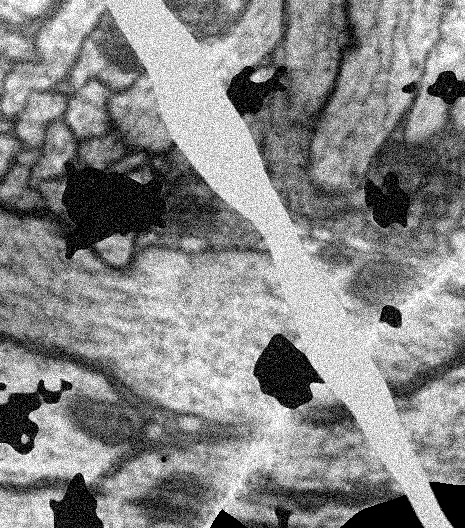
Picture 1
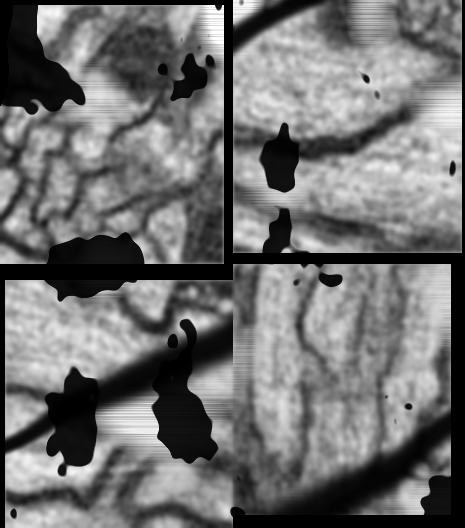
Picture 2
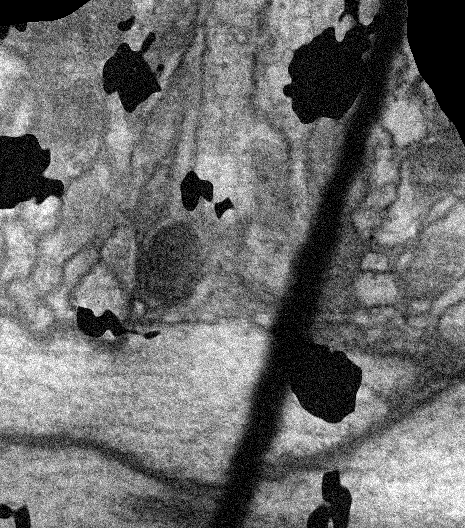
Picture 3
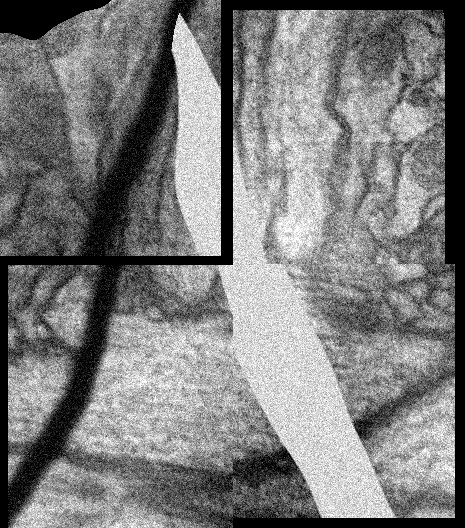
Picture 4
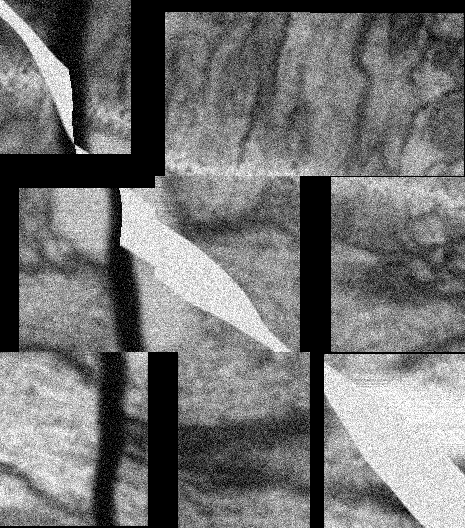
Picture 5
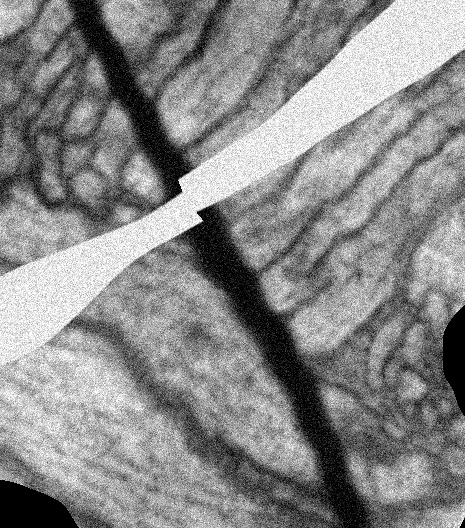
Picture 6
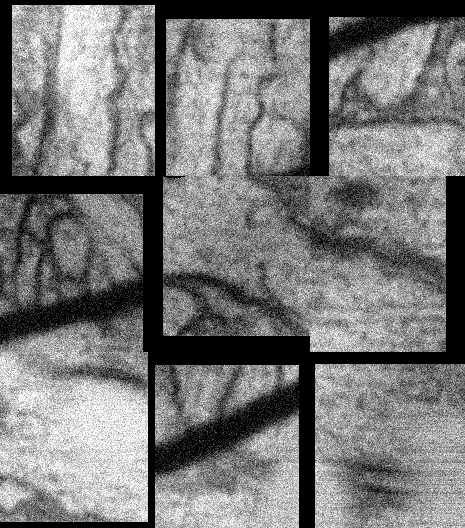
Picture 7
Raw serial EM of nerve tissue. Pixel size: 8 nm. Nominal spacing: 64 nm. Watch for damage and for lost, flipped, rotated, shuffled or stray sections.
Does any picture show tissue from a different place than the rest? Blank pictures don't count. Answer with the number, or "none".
none

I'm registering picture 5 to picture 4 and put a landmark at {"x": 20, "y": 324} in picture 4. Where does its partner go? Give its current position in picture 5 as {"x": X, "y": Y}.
{"x": 41, "y": 239}

